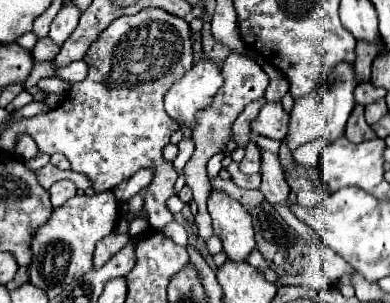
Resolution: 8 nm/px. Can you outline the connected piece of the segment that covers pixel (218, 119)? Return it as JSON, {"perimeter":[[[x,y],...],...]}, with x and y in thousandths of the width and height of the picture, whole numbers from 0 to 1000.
{"perimeter":[[[595,175],[595,182],[585,182],[574,195],[569,254],[574,254],[574,281],[569,281],[564,307],[554,307],[549,347],[538,347],[533,360],[508,373],[508,419],[492,432],[492,459],[503,472],[503,498],[497,498],[492,525],[477,538],[477,551],[472,551],[477,604],[497,630],[497,663],[508,677],[503,743],[508,743],[508,762],[513,762],[513,789],[523,802],[549,776],[544,769],[544,729],[538,729],[538,710],[528,696],[528,663],[533,663],[538,630],[544,630],[533,578],[528,578],[528,538],[533,538],[533,525],[544,512],[554,512],[564,492],[574,492],[574,479],[590,459],[590,419],[605,399],[605,386],[626,366],[626,353],[651,340],[651,333],[662,333],[662,327],[672,327],[677,300],[687,287],[687,248],[677,241],[677,228],[651,195],[621,188],[621,182],[605,182],[605,175]]]}

